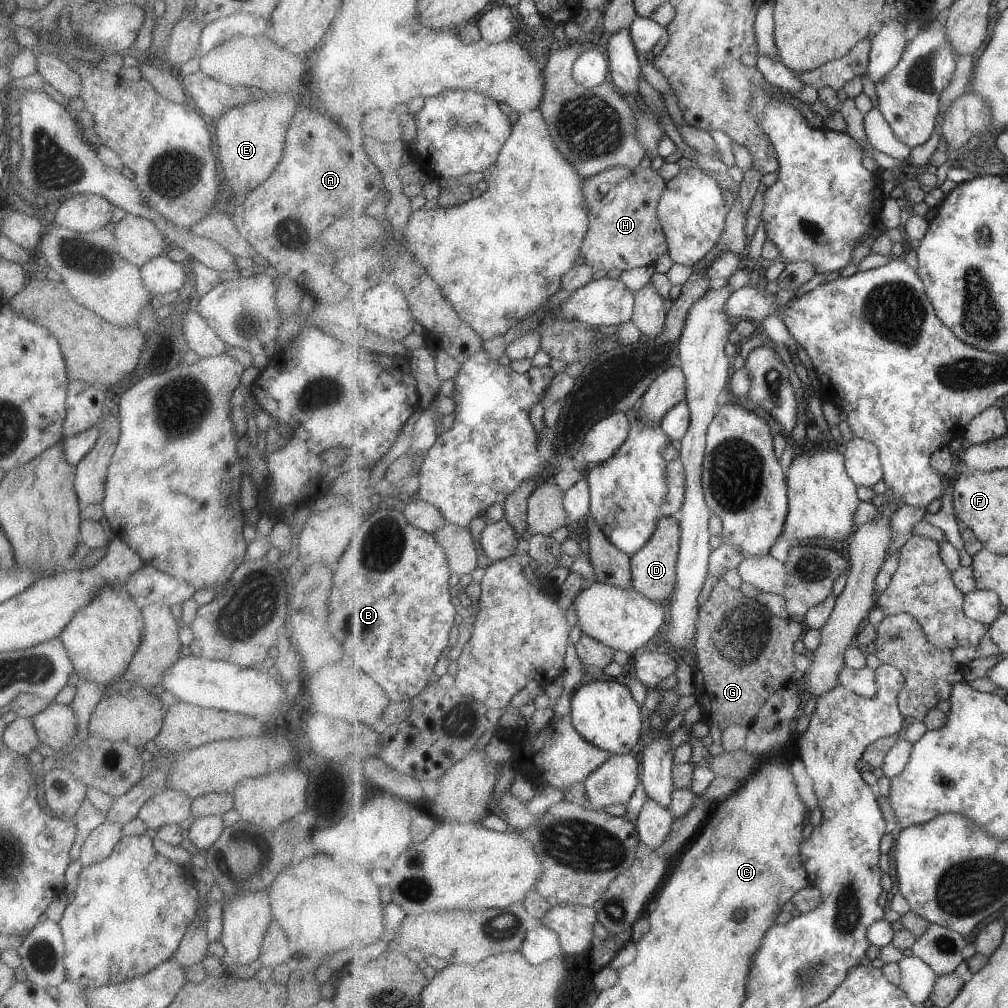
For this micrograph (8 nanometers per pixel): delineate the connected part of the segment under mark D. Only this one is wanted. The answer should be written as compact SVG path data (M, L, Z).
M678 516L659 520L653 538L637 554L632 556L633 586L647 598L667 602L677 586L677 562L681 548L681 522Z

